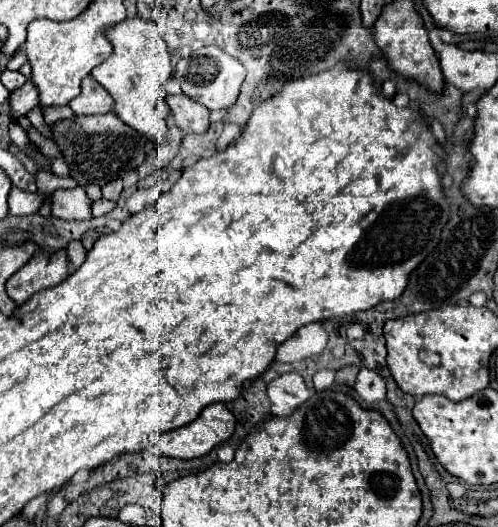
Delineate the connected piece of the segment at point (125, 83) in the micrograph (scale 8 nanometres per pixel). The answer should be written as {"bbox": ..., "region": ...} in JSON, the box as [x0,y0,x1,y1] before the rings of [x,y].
{"bbox":[91,17,173,147],"region":[[[127,17],[125,21],[107,29],[107,39],[113,43],[113,55],[91,71],[91,75],[109,91],[115,105],[115,115],[129,127],[155,141],[159,147],[167,139],[167,115],[165,85],[173,75],[167,43],[161,29],[153,21],[141,17]]]}

